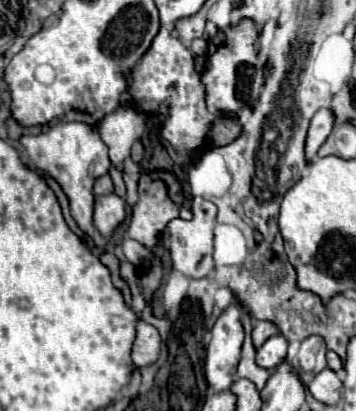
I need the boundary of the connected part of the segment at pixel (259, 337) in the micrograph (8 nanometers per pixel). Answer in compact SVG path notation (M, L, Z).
M267 320L257 322L255 328L253 328L253 344L255 344L255 346L261 346L267 338L275 336L277 332L279 332L279 328L277 328L273 322L267 322Z

